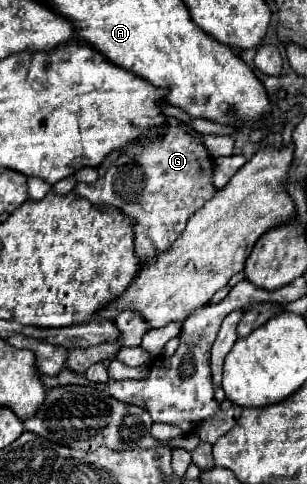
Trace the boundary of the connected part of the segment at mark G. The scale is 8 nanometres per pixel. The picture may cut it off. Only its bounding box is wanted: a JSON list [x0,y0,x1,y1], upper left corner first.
[74,125,216,261]

